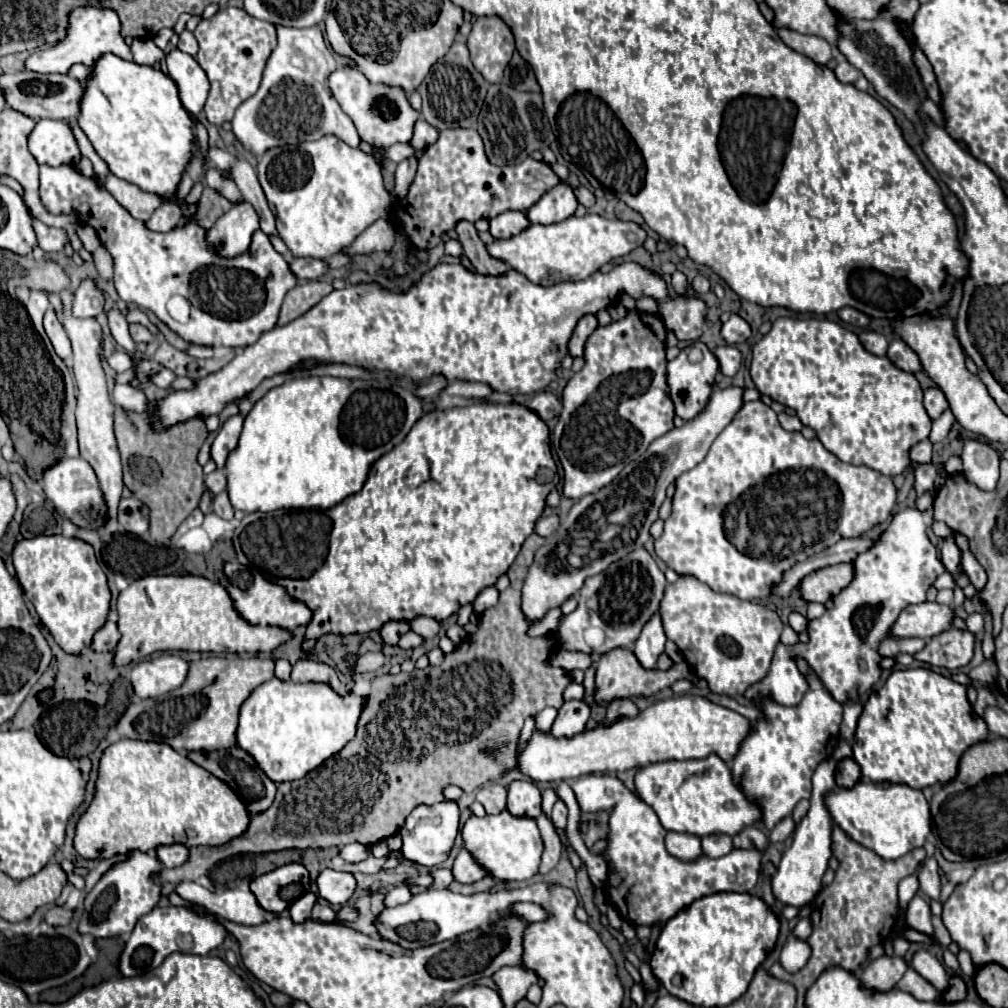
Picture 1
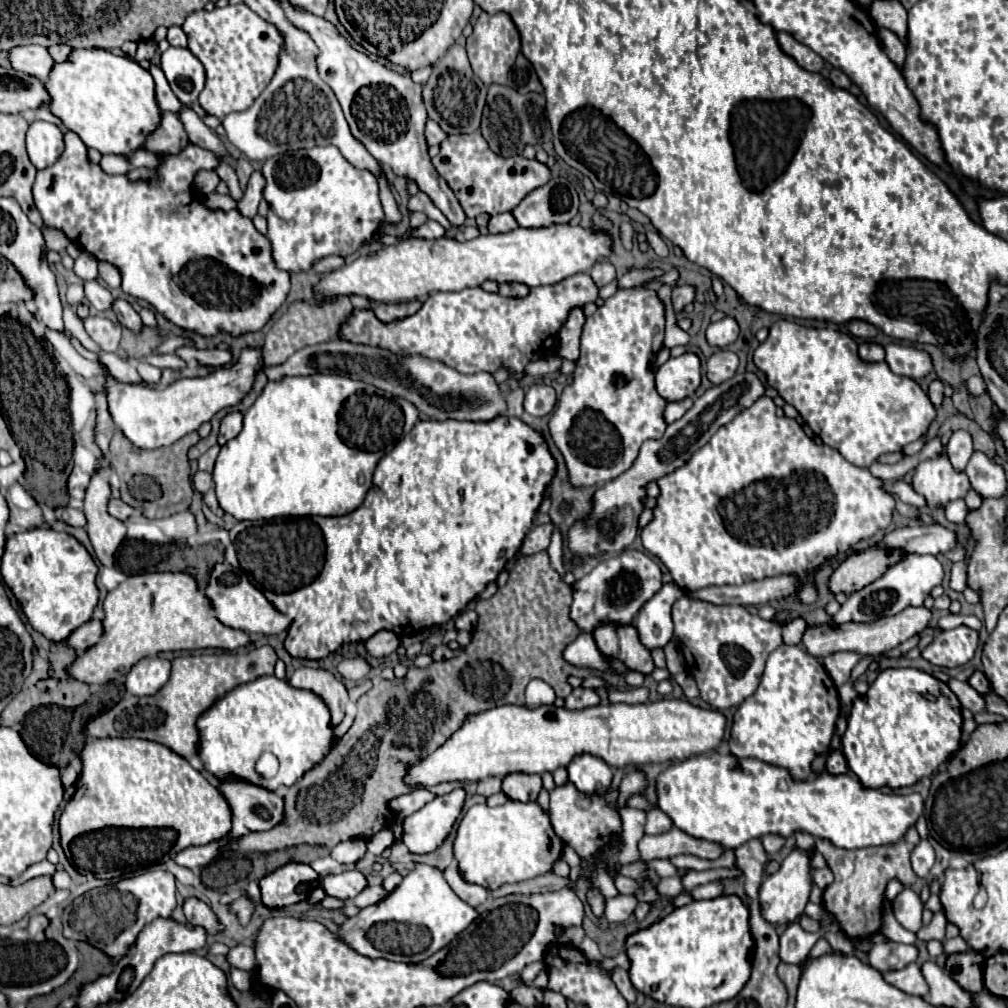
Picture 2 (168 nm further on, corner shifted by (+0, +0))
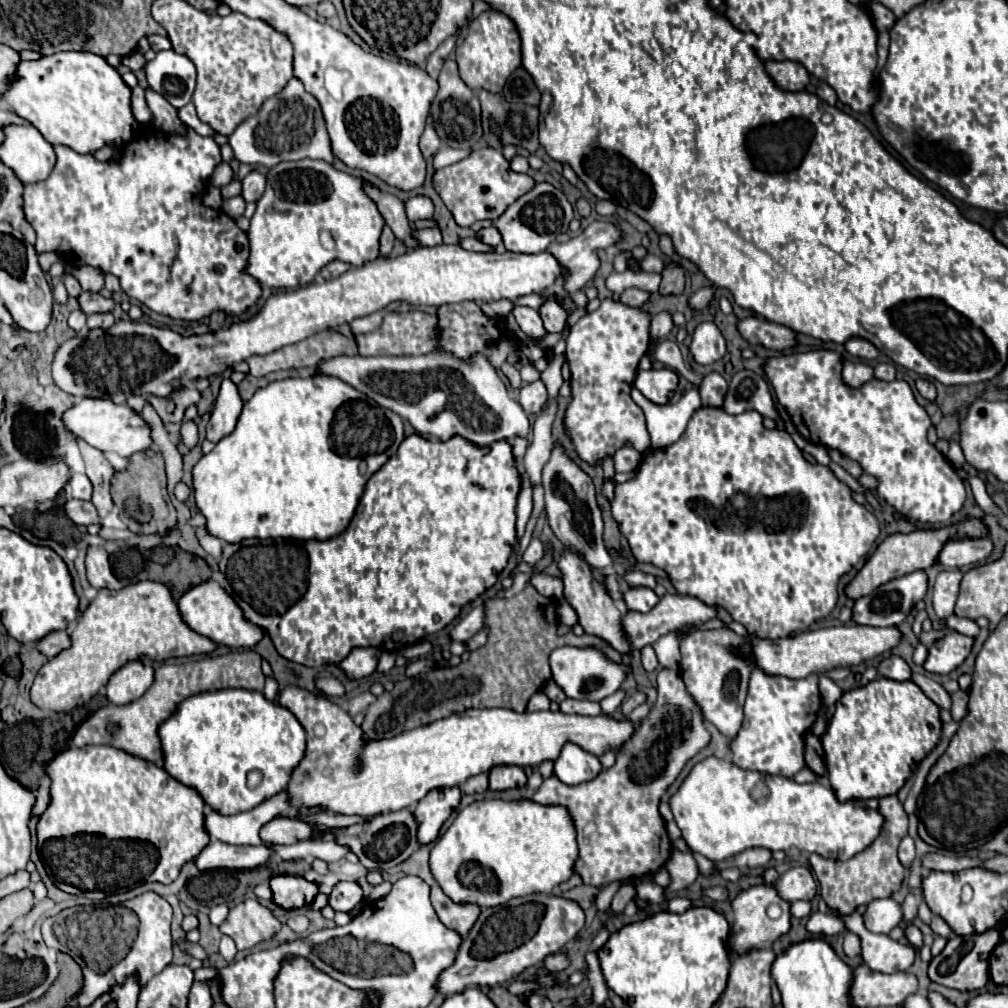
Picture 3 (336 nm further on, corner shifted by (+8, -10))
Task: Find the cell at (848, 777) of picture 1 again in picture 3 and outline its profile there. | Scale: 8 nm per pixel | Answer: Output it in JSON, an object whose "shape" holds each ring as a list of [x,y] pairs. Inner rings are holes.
{"shape":[[[809,730],[807,736],[803,736],[803,742],[805,742],[805,764],[815,774],[825,774],[825,760],[823,760],[821,740]]]}

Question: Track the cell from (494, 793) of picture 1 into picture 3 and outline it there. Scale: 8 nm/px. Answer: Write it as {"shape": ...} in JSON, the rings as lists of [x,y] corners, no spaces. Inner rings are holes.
{"shape":[[[481,772],[479,776],[471,776],[471,780],[467,780],[467,784],[461,784],[461,792],[465,794],[481,794],[489,788],[489,780],[487,774]]]}

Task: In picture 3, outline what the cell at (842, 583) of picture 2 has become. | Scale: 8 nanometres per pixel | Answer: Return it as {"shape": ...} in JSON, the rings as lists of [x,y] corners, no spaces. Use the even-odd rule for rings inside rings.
{"shape":[[[967,518],[967,520],[959,520],[957,524],[939,528],[939,530],[913,530],[909,534],[891,534],[887,536],[875,550],[875,554],[865,562],[865,566],[859,570],[859,574],[853,578],[853,582],[847,586],[847,596],[857,600],[861,596],[871,594],[875,588],[879,588],[881,584],[899,578],[903,574],[915,572],[915,570],[925,570],[937,564],[939,560],[939,552],[943,550],[943,544],[947,540],[965,540],[965,538],[983,538],[987,536],[987,526],[983,524],[981,518]]]}

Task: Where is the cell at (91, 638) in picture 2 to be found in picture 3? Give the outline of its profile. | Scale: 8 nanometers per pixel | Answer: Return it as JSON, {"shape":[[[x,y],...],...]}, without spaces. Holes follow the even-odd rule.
{"shape":[[[59,630],[59,632],[49,632],[47,636],[43,636],[43,640],[37,640],[35,642],[35,648],[41,654],[45,654],[47,658],[53,658],[61,650],[65,650],[69,644],[71,644],[69,634],[65,630]]]}

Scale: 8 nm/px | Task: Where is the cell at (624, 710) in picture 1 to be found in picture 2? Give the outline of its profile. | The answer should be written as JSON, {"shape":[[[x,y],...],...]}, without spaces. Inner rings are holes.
{"shape":[[[631,688],[631,690],[611,690],[609,692],[609,700],[613,704],[617,702],[625,702],[625,704],[643,704],[649,698],[649,690],[647,688]]]}

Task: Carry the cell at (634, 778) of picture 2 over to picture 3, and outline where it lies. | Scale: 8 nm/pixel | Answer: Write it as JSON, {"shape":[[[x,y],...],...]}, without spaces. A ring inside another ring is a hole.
{"shape":[[[663,668],[657,676],[657,700],[651,706],[651,712],[637,724],[635,732],[631,734],[631,740],[627,740],[617,748],[617,758],[611,768],[607,770],[603,768],[599,776],[595,776],[595,780],[583,782],[579,786],[563,784],[557,776],[543,780],[533,800],[539,804],[563,804],[569,808],[577,826],[577,842],[579,842],[579,860],[575,864],[575,872],[583,878],[583,884],[601,888],[617,880],[641,878],[645,874],[657,872],[667,864],[667,860],[671,858],[671,840],[665,822],[659,814],[661,796],[671,788],[671,784],[683,772],[687,762],[709,744],[711,744],[711,734],[705,728],[699,704],[691,700],[691,694],[683,684],[681,672]]]}

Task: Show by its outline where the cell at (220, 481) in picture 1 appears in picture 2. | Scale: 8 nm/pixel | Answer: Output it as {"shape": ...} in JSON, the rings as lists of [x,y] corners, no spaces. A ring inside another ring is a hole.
{"shape":[[[197,472],[195,476],[193,476],[193,486],[199,490],[199,492],[207,492],[207,490],[211,490],[215,484],[213,484],[213,474],[211,472]]]}

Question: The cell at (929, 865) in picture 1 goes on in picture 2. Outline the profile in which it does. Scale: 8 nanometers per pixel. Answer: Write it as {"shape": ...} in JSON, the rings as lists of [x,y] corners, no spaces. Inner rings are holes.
{"shape":[[[921,840],[919,846],[913,850],[911,864],[913,864],[913,872],[919,878],[927,878],[929,876],[933,864],[935,864],[935,850],[931,848],[931,844],[927,840]]]}

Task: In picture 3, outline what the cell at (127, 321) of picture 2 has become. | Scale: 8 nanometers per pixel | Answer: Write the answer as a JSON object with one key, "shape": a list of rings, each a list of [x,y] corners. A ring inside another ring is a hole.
{"shape":[[[81,292],[79,298],[77,298],[81,310],[85,314],[95,314],[95,312],[109,312],[113,308],[113,300],[111,298],[105,298],[101,294],[95,294],[95,292]]]}

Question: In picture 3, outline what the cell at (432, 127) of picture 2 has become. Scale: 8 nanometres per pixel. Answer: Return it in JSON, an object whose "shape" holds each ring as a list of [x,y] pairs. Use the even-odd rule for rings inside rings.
{"shape":[[[427,126],[427,128],[425,128],[419,146],[421,146],[421,152],[423,152],[425,158],[433,156],[433,154],[439,150],[439,136],[437,136],[437,132],[435,132],[433,126]]]}

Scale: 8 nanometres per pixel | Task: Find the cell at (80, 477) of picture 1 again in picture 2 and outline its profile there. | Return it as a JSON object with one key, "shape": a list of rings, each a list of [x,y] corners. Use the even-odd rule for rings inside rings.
{"shape":[[[79,466],[73,468],[73,472],[67,478],[67,494],[71,500],[83,500],[85,498],[85,490],[89,486],[91,476],[87,472],[83,472]]]}

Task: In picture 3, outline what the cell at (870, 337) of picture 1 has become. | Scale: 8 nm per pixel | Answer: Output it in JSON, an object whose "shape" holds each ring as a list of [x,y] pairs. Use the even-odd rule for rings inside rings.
{"shape":[[[843,362],[841,378],[847,386],[859,388],[859,386],[863,386],[865,382],[869,382],[873,378],[873,368],[865,362]]]}

